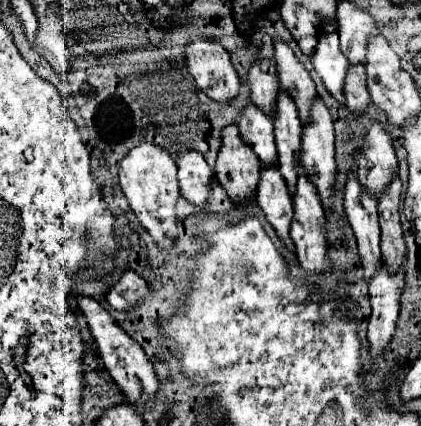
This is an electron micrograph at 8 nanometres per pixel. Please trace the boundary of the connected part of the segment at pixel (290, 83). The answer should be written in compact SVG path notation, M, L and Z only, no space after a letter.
M275 39L273 47L275 47L275 63L277 63L277 75L279 75L281 87L293 97L299 109L299 117L305 123L305 119L309 117L311 101L317 97L315 83L309 77L309 71L293 55L291 47L285 41Z

